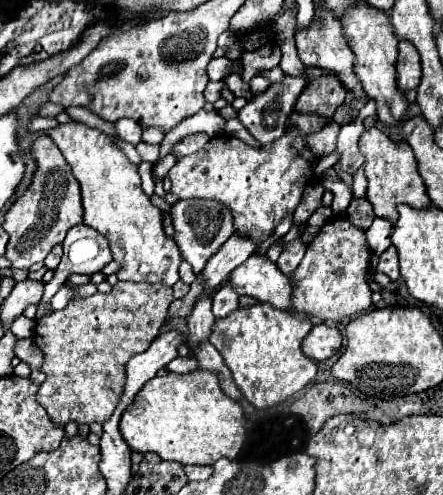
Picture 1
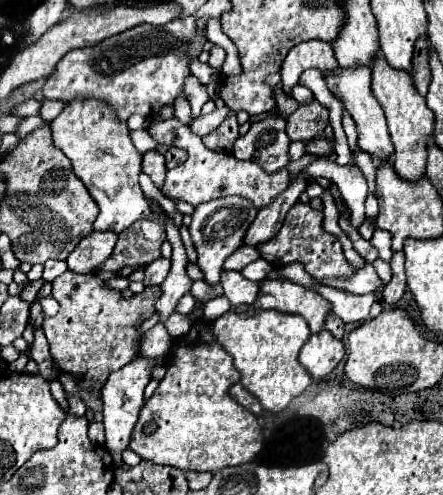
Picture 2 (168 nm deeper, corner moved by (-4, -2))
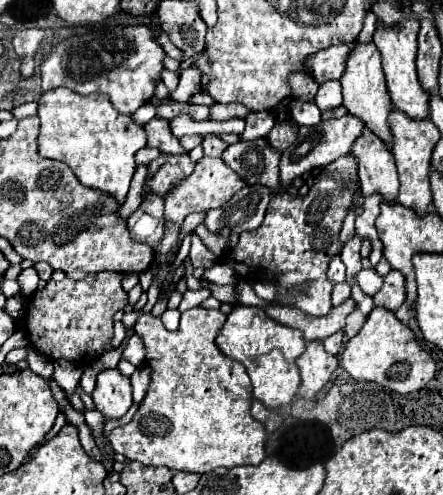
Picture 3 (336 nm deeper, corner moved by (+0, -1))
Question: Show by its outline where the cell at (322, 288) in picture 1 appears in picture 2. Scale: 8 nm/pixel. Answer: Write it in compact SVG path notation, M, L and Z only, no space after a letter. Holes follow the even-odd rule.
M298 201L284 217L284 223L280 227L280 231L274 235L272 241L264 243L264 245L256 245L258 253L262 253L262 257L272 263L274 267L284 267L288 263L302 263L306 273L310 273L316 281L324 281L324 279L338 279L338 277L350 277L354 273L354 269L348 265L348 261L344 259L342 253L342 245L340 241L326 233L322 229L322 221L324 215L322 211L314 211L310 205Z

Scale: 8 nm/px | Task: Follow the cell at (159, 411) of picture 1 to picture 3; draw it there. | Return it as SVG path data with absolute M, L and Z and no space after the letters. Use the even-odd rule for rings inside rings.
M192 308L182 314L180 328L168 332L160 322L158 316L144 314L134 325L136 334L142 336L146 346L146 362L154 370L150 388L146 398L142 400L134 418L120 428L110 432L112 448L118 454L124 454L128 460L136 460L144 466L166 466L170 470L184 470L184 472L210 472L220 466L234 468L240 464L260 464L266 458L264 444L266 444L266 430L262 422L250 416L250 400L252 400L252 386L250 378L240 366L240 362L228 358L216 346L216 334L224 326L226 316L220 310L206 310L206 308Z

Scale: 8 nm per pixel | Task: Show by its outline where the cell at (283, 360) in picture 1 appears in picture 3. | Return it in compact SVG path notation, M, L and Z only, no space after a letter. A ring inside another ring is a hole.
M234 306L234 310L226 316L224 328L216 336L218 348L238 360L250 380L252 380L252 394L260 400L266 408L280 408L288 404L300 386L300 372L296 368L296 358L304 352L306 342L300 330L292 330L290 326L280 326L280 322L266 316L266 312L258 306Z

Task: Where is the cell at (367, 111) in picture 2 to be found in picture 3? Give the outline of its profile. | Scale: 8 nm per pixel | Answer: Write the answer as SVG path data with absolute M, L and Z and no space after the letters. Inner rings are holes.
M364 126L360 138L352 144L350 154L358 162L360 190L364 196L380 192L384 200L398 196L398 172L390 148Z

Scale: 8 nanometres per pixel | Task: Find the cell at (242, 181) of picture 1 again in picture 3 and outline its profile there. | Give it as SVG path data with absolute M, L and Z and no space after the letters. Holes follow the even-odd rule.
M204 156L202 160L198 160L194 172L188 178L184 178L184 182L176 182L176 186L172 186L172 190L164 196L164 202L166 202L166 208L164 208L166 234L164 234L164 240L162 240L164 244L156 250L158 264L164 262L164 258L168 256L168 252L176 248L182 220L188 214L192 214L192 212L204 212L204 210L210 210L210 208L218 208L224 202L228 202L236 192L240 192L244 186L248 186L248 184L232 168L228 168L220 158Z

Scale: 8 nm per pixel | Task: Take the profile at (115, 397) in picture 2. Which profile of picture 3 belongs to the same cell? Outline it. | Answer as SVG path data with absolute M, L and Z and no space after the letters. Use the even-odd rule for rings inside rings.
M102 370L96 378L96 388L92 392L96 410L100 410L106 420L122 418L132 406L132 386L130 378L120 370Z

